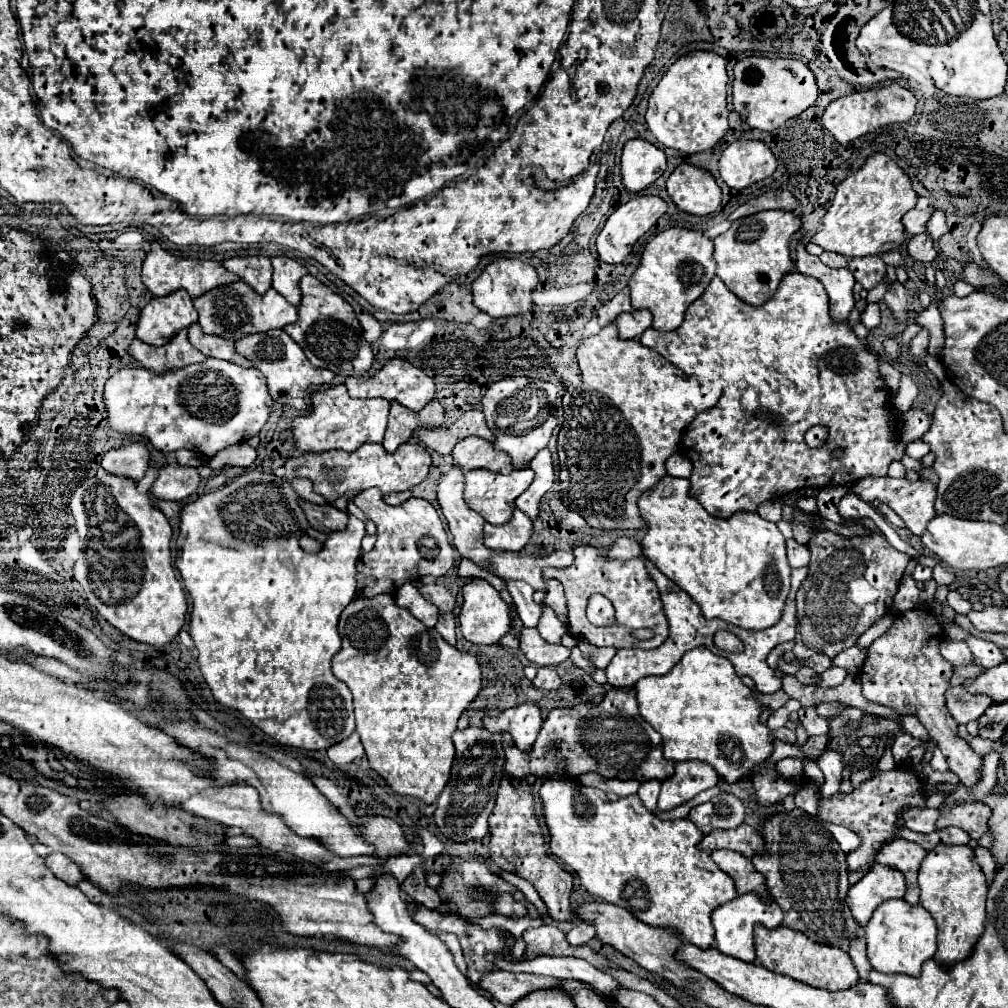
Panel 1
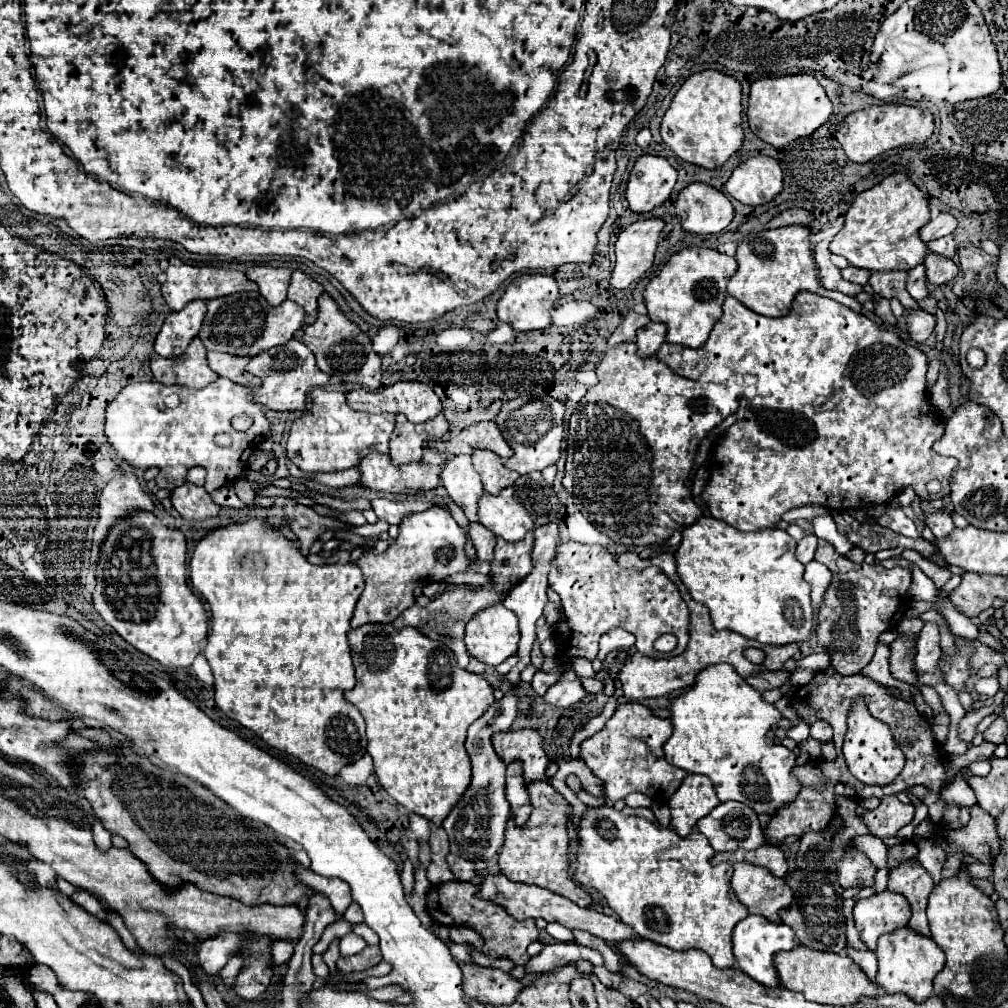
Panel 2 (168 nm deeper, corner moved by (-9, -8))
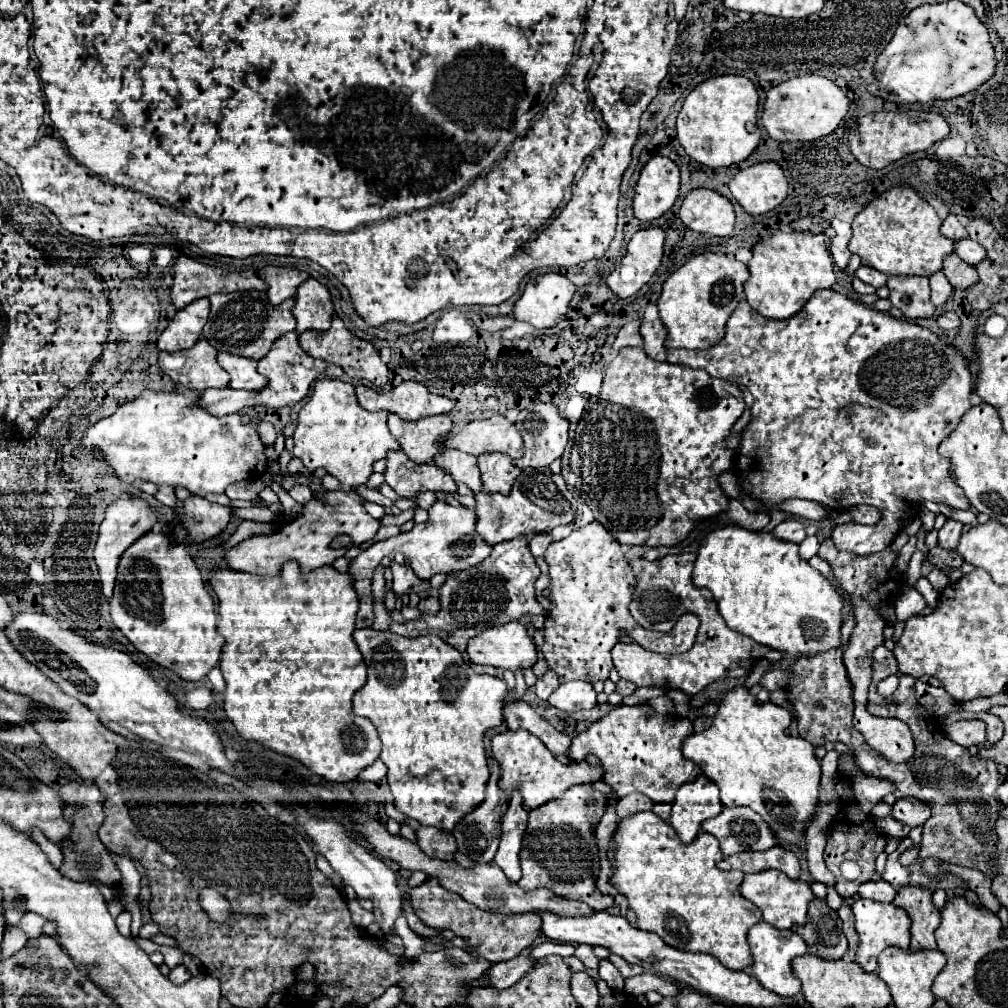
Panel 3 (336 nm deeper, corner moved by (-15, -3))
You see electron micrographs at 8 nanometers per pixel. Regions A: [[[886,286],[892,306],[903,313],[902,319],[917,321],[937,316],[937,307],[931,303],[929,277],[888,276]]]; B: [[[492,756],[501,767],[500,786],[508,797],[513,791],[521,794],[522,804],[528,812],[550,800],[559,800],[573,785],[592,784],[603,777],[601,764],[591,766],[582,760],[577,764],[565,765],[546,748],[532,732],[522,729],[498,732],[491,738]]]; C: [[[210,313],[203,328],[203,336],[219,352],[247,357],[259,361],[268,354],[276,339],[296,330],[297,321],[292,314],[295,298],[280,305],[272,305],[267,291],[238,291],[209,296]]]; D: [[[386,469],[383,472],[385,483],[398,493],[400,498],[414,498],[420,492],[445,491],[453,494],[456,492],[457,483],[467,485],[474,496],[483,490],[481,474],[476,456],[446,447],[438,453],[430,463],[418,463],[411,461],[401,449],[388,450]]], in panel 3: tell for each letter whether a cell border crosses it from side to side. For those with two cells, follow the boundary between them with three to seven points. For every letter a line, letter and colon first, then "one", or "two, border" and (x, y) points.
A: one
B: one
C: one
D: two, border (432, 463), (444, 470), (456, 483)

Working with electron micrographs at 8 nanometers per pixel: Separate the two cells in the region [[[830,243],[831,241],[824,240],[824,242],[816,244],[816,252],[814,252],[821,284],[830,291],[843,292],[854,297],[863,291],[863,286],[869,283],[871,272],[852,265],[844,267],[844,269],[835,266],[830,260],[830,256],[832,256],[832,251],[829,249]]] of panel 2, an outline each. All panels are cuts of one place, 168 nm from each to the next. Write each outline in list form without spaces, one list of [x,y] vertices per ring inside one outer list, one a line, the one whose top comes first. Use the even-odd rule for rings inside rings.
[[[824,240],[824,242],[816,244],[816,252],[814,252],[821,284],[830,291],[843,292],[848,296],[854,297],[863,291],[863,286],[853,284],[842,277],[841,269],[830,260],[830,256],[832,256],[832,251],[829,249],[830,243],[831,241]]]
[[[852,265],[844,267],[841,269],[842,277],[846,281],[850,281],[853,284],[859,284],[859,286],[866,286],[869,283],[869,278],[871,278],[871,272],[863,269],[858,269]]]

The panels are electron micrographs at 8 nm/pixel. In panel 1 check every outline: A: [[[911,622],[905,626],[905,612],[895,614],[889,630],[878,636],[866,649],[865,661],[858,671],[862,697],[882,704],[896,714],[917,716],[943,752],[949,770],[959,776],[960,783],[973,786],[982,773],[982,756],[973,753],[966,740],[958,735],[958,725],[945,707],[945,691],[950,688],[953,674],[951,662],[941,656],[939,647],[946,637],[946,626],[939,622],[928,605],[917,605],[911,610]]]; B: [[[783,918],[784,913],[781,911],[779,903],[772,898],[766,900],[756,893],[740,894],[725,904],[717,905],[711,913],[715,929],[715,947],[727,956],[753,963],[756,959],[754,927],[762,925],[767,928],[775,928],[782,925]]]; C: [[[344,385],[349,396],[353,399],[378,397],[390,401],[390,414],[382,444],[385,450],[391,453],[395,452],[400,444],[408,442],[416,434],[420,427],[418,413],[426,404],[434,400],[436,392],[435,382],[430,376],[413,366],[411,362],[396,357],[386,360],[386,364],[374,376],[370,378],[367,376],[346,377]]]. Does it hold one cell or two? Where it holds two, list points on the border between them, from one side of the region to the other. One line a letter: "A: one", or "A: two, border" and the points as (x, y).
A: one
B: one
C: two, border (390, 401), (396, 400), (417, 413)

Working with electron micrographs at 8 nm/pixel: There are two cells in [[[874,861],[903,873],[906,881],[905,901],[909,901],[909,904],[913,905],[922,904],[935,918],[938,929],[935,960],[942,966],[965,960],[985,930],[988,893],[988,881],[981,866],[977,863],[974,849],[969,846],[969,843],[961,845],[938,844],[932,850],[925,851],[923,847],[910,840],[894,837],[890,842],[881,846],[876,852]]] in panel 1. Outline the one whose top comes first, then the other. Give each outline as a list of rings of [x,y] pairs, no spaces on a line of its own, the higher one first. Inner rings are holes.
[[[894,837],[890,842],[881,846],[874,858],[874,861],[903,873],[906,881],[904,899],[909,901],[909,904],[919,903],[918,871],[925,855],[925,849],[918,844],[910,840]]]
[[[938,844],[926,851],[918,871],[919,903],[935,918],[937,951],[935,960],[948,966],[965,960],[985,930],[988,881],[968,844]]]

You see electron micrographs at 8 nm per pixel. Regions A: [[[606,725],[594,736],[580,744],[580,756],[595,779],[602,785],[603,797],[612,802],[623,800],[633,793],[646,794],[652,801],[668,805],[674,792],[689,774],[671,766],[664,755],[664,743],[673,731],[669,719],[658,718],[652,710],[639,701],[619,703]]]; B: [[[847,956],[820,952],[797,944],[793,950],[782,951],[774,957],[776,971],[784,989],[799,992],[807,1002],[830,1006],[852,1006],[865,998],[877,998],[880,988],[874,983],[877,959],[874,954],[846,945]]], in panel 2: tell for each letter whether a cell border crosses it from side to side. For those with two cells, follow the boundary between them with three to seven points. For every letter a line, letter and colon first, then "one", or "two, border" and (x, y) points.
A: one
B: two, border (847, 956), (860, 969), (873, 982)

